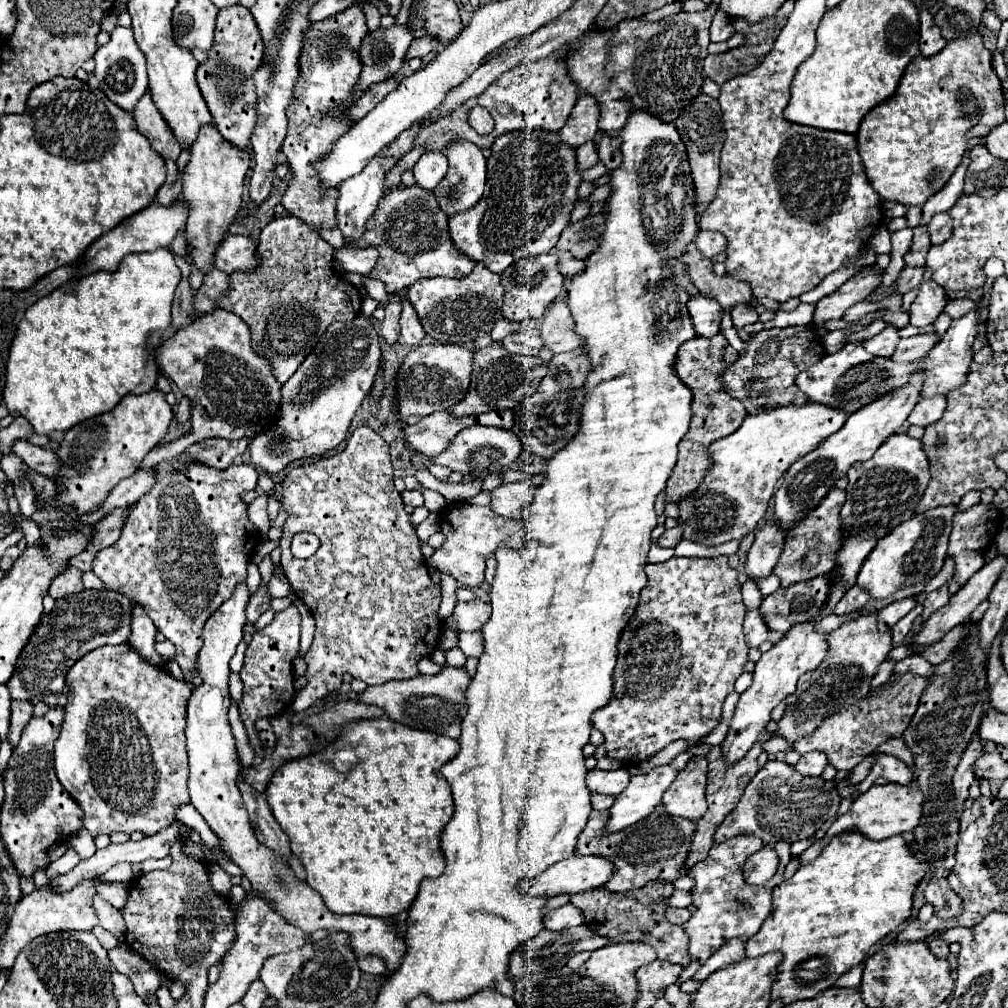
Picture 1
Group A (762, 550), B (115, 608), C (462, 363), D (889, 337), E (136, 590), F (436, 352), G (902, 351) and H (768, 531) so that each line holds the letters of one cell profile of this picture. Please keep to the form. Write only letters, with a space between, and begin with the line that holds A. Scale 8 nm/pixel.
A H
B
C F
D
E
G

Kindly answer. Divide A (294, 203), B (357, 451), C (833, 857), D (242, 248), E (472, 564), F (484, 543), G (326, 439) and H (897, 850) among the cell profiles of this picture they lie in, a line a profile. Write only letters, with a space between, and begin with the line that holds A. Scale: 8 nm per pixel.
A
B
C H
D
E F
G

